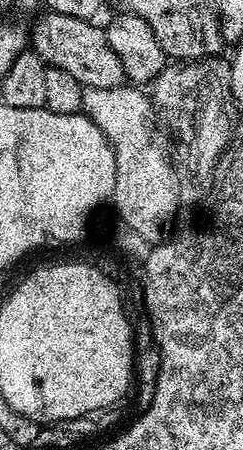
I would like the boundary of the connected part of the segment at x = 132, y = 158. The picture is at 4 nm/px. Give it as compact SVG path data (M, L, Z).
M87 88L83 93L82 111L117 145L115 165L115 195L113 205L119 211L119 220L128 224L146 242L164 239L163 227L181 208L179 182L175 179L172 161L159 144L151 141L153 100L139 88Z

